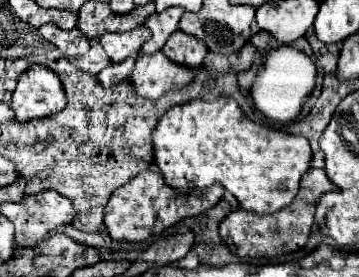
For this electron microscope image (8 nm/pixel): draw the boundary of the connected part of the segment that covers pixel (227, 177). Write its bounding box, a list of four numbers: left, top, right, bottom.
[153,97,313,215]

